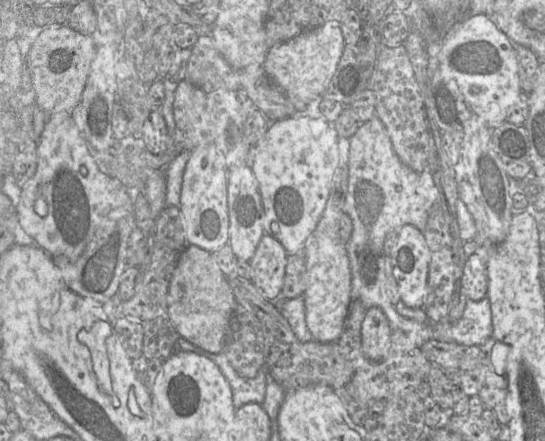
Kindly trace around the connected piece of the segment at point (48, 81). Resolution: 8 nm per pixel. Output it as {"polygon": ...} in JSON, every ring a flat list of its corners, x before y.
{"polygon":[[66,23,49,26,39,34,28,53,35,104,47,114,71,113,80,104,96,48,93,35,81,34]]}

